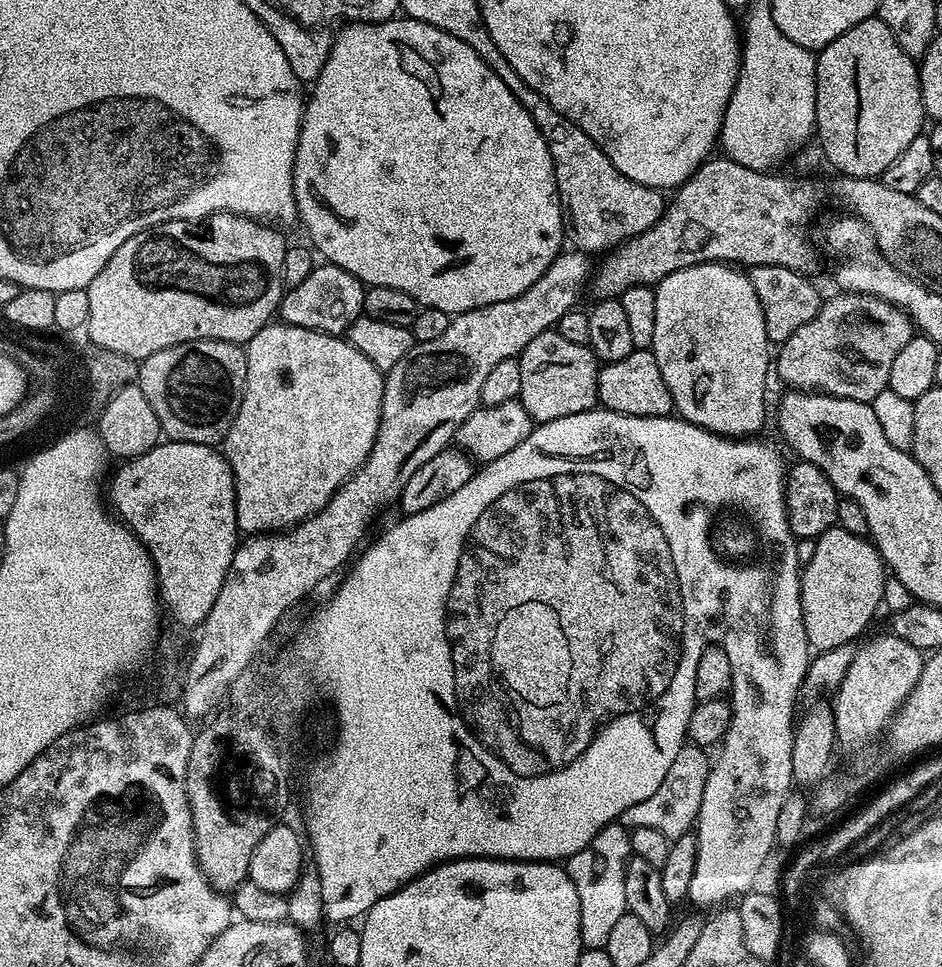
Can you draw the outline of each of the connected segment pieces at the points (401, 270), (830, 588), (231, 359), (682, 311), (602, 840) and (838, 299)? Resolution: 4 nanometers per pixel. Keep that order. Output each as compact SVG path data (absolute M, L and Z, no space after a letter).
M393 18L381 24L348 22L335 33L326 66L322 66L322 74L311 88L300 123L292 189L299 223L304 223L312 239L311 247L319 255L321 252L327 263L354 274L365 286L394 286L394 290L410 294L410 298L423 307L459 314L471 308L485 308L494 302L506 302L506 298L518 298L518 294L530 290L556 261L562 251L560 243L566 240L566 217L560 206L550 150L538 126L534 126L534 118L526 114L510 86L506 86L466 42L421 20Z
M839 526L827 528L821 536L815 537L815 542L814 556L806 561L800 573L800 605L809 649L822 653L843 644L852 644L865 635L863 632L875 618L884 596L886 565L871 539L850 534Z
M195 340L170 346L139 361L138 386L158 414L160 431L168 440L219 445L228 436L246 386L248 353L239 344Z
M709 262L706 264L692 264L688 268L678 270L670 274L665 280L655 285L656 289L656 309L654 310L654 342L651 352L658 362L658 370L662 370L662 378L666 382L666 390L670 390L672 407L689 424L696 424L699 428L705 428L707 432L712 432L715 436L726 436L729 438L752 438L764 424L764 391L768 388L768 372L770 376L770 341L766 322L764 321L764 311L758 302L758 294L752 285L751 275L744 276L739 267L729 266L724 262Z
M688 742L681 748L674 762L670 762L670 770L666 778L662 778L662 786L646 798L646 802L638 802L638 806L630 806L621 816L619 822L607 824L601 832L582 850L578 850L566 861L566 871L570 882L574 882L574 890L578 890L578 910L580 911L580 943L584 948L604 948L610 933L628 911L626 906L626 866L632 856L632 838L629 830L650 826L650 830L658 830L666 834L668 840L677 840L693 831L700 819L700 807L706 803L704 791L708 781L710 767L709 753L703 748Z
M841 291L820 305L820 314L806 326L798 326L785 344L779 345L774 356L774 372L788 383L788 386L803 386L808 390L819 390L833 396L871 402L888 387L890 365L898 350L910 342L914 334L914 321L903 308L890 300L878 296L867 296L858 292Z

